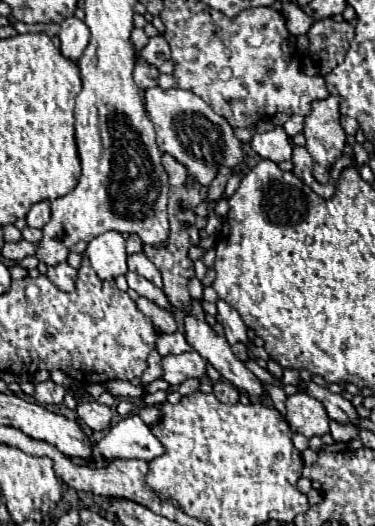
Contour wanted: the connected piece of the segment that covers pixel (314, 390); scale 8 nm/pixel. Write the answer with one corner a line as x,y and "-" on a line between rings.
300,380
300,382
298,382
298,388
304,390
306,394
310,394
312,398
316,398
318,402
322,402
324,408
326,408
326,412
328,412
328,416
330,416
332,420
338,420
338,422
356,422
356,420
358,420
356,410
354,410
354,406
350,404
350,400
344,400
340,394
334,394
334,392
330,392
328,388
318,386
318,384
312,382
312,380
310,380
310,382

